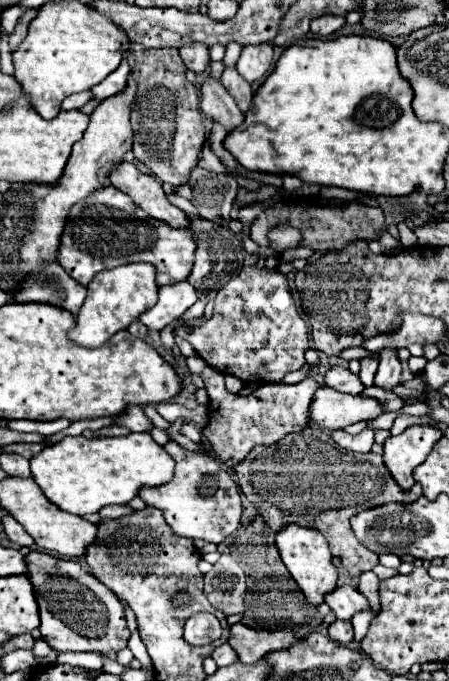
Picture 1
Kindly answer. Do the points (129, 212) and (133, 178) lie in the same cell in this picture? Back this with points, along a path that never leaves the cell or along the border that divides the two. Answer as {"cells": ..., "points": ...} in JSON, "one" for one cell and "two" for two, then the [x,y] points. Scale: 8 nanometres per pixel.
{"cells":"two","points":[[112,185],[120,192],[130,196],[138,208],[147,212],[156,220],[161,220],[172,228],[186,228]]}

